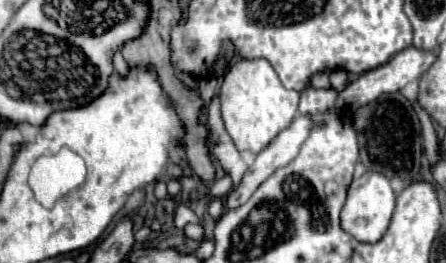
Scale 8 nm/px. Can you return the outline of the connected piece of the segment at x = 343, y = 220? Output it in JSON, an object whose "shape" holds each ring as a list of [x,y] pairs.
{"shape":[[[366,172],[360,178],[352,180],[346,204],[340,214],[340,224],[348,234],[352,234],[360,242],[378,242],[388,230],[394,212],[394,202],[396,194],[390,186],[390,180],[380,172]]]}

